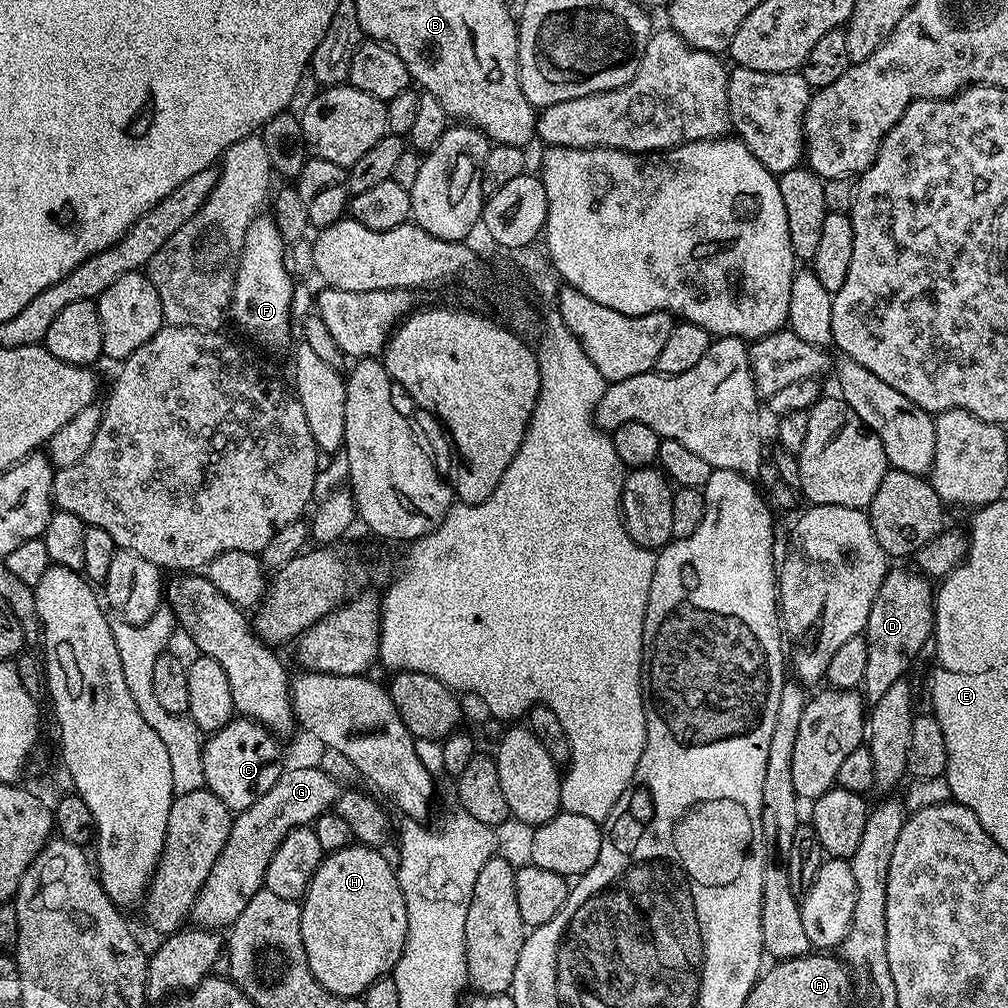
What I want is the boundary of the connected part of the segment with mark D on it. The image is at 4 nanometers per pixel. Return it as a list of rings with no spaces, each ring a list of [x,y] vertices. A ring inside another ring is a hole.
[[[893,567],[886,574],[874,606],[870,606],[870,618],[866,629],[868,653],[866,654],[866,674],[862,685],[865,701],[875,702],[894,686],[894,682],[905,679],[908,667],[916,660],[916,655],[924,648],[924,643],[934,636],[934,584],[929,577],[919,571],[907,572],[904,568]]]

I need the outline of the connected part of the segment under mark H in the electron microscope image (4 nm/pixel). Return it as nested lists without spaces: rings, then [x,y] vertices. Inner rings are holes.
[[[359,842],[327,853],[302,897],[300,925],[308,965],[320,985],[336,996],[363,997],[364,991],[378,978],[389,975],[398,958],[402,958],[408,937],[406,902],[402,898],[393,861],[388,861],[384,854],[379,848],[370,848]]]

